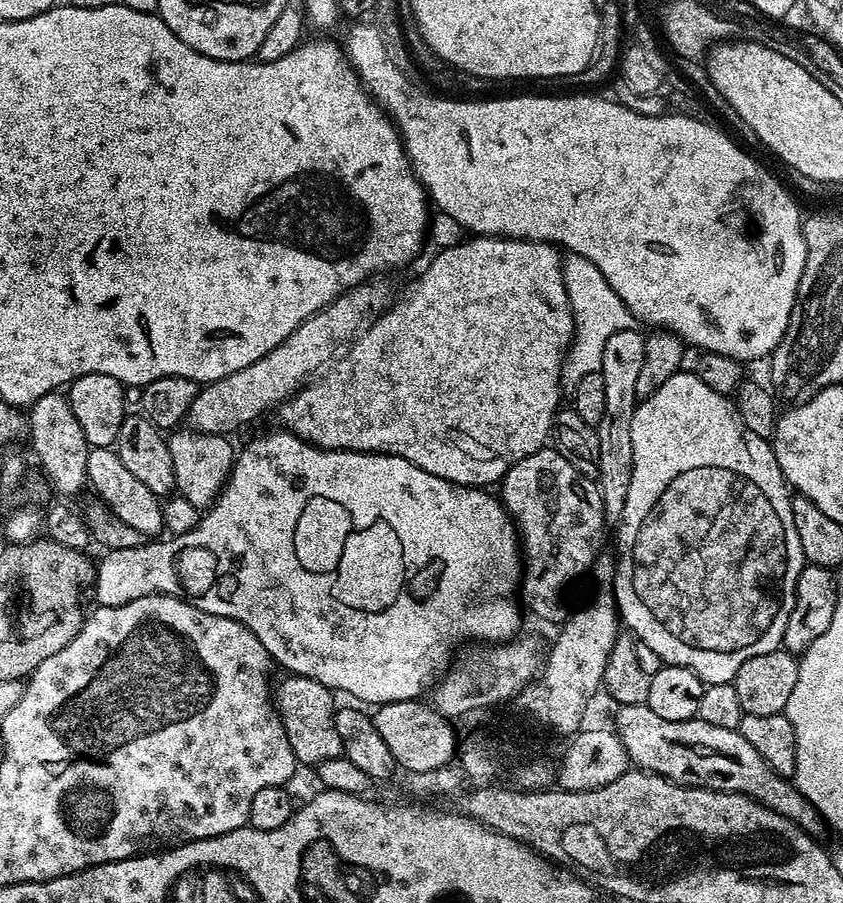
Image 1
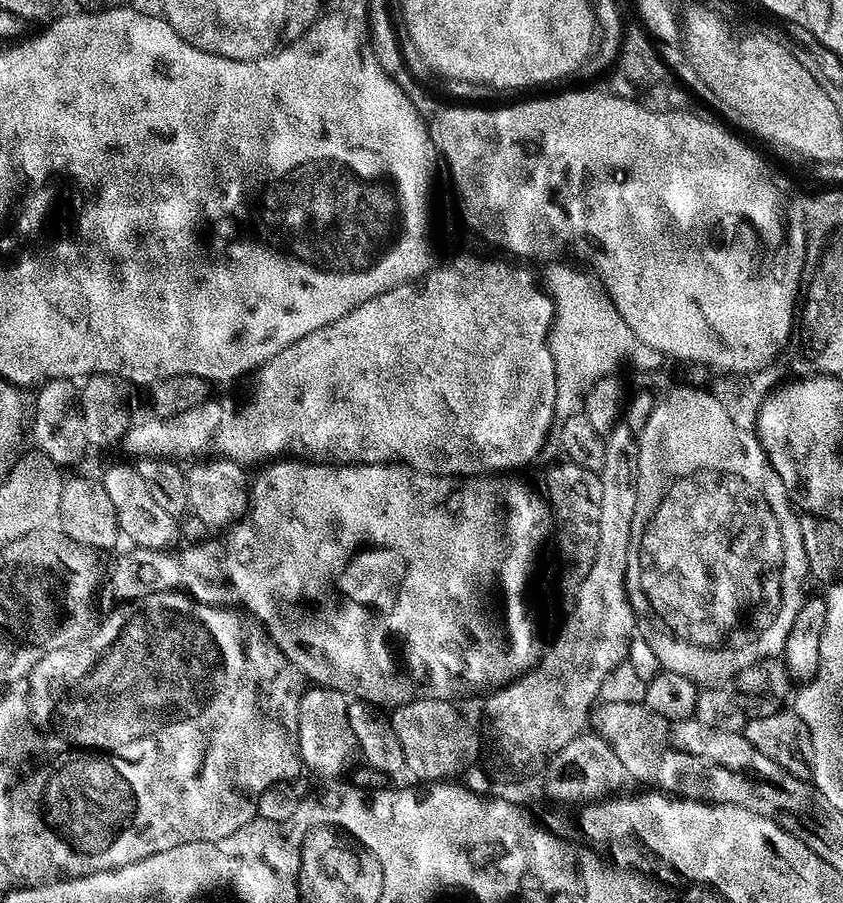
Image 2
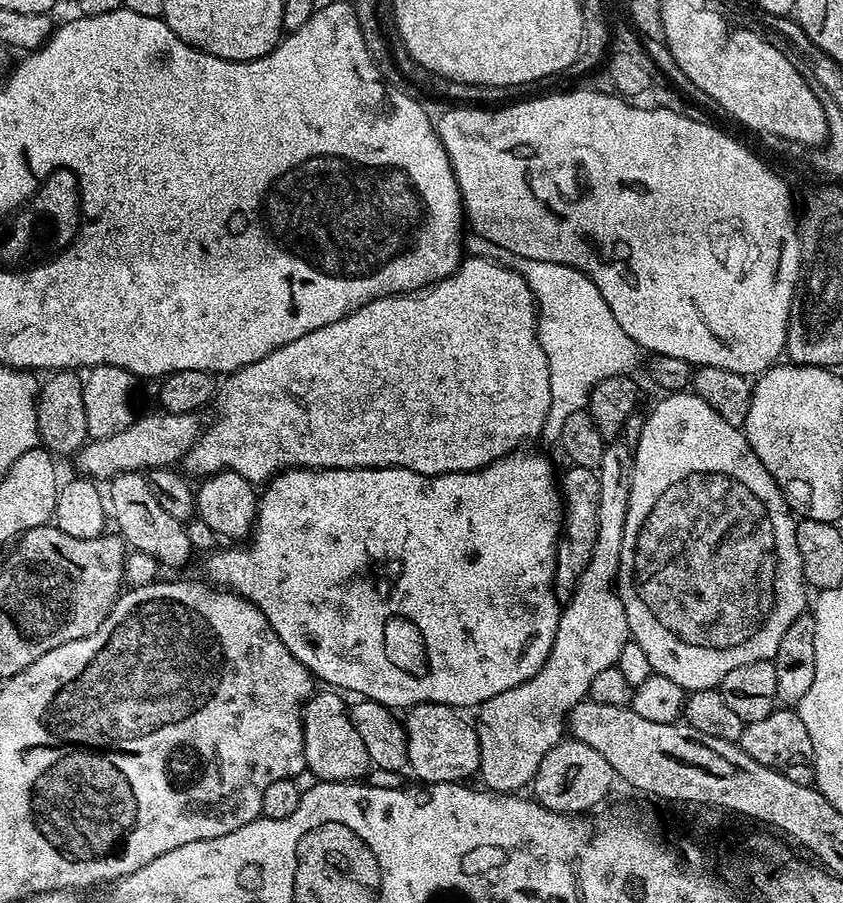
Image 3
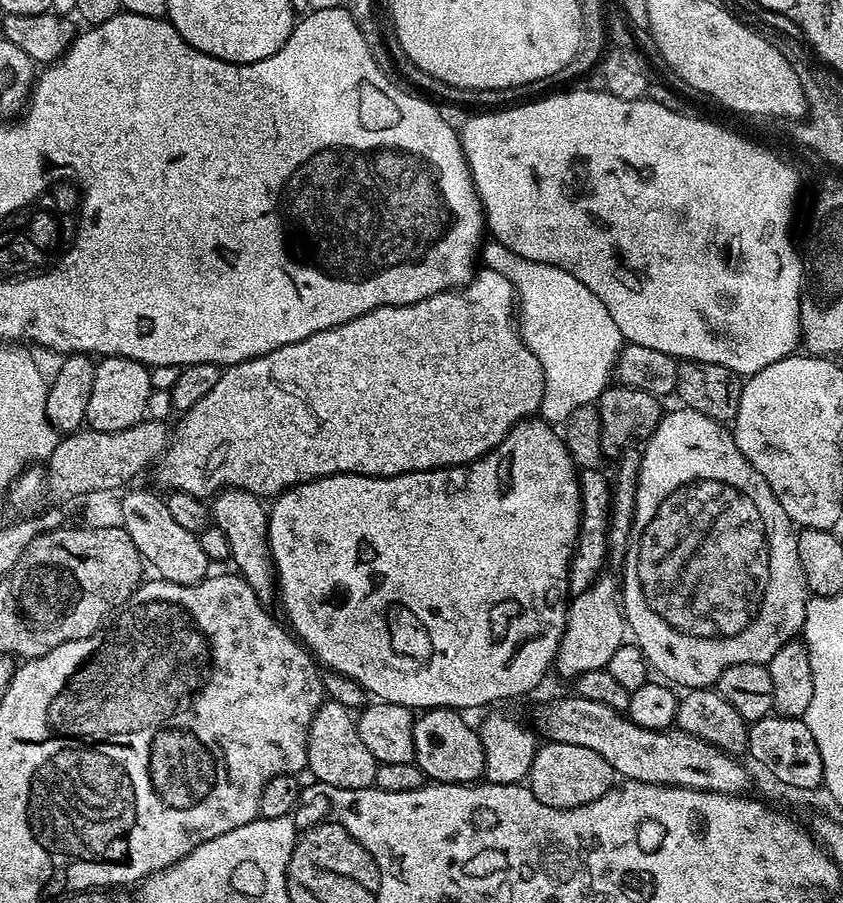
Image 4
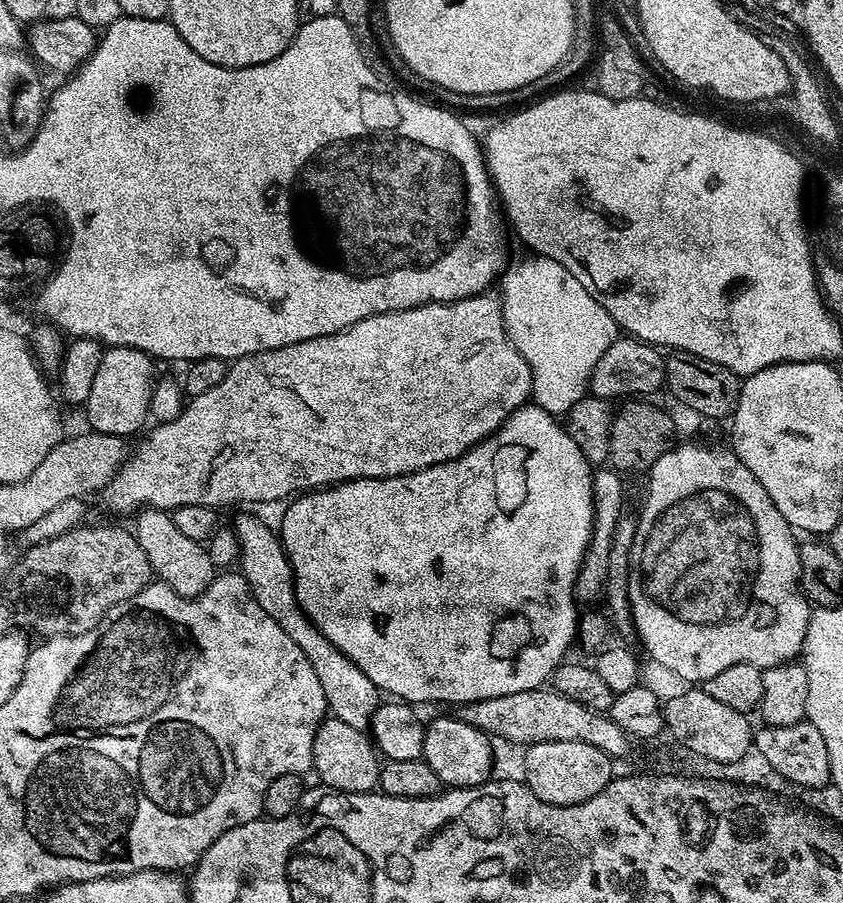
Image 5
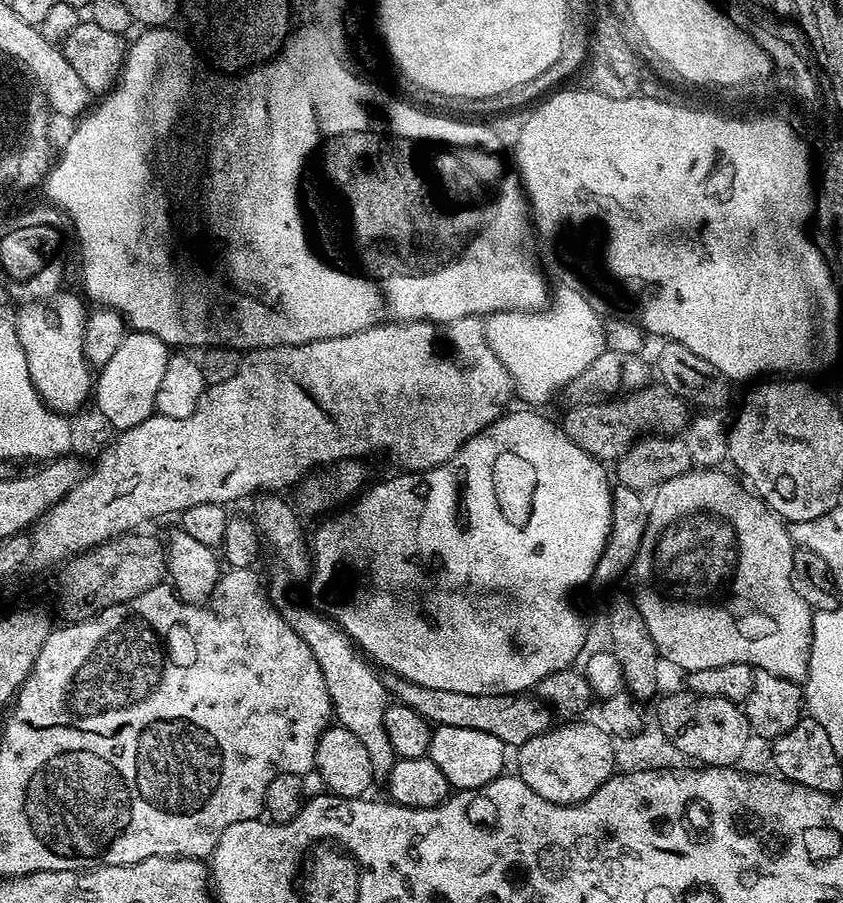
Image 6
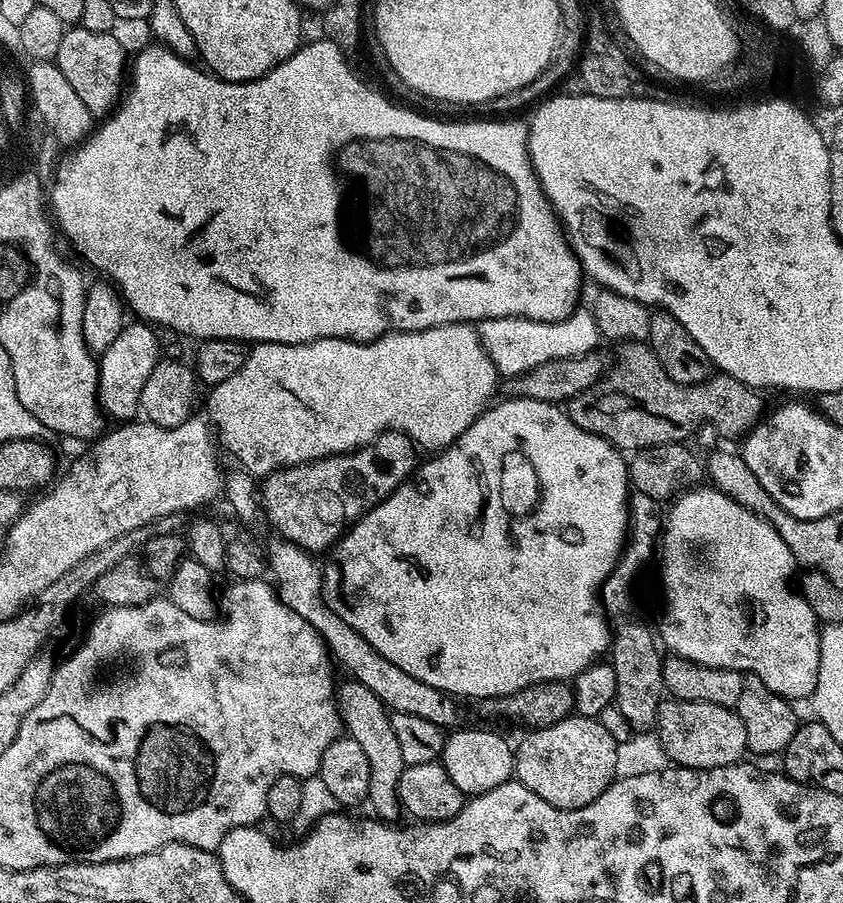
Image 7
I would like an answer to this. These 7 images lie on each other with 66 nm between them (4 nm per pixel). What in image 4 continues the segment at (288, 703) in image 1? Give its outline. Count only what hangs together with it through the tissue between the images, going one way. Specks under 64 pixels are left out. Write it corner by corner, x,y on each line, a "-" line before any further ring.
325,699
314,714
308,731
308,767
326,786
338,786
342,790
362,790
376,783
376,759
366,750
362,738
358,738
356,716
353,709
342,706
336,700

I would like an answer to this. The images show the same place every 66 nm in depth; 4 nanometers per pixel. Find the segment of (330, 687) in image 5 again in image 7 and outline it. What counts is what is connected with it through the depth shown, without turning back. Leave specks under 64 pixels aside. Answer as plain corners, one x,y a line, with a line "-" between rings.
353,678
346,679
339,689
338,696
342,701
342,728
347,735
352,737
358,746
362,746
366,754
366,762
370,762
370,790
367,803
372,804
375,819
385,822
399,821
402,816
400,794
398,786
405,770
402,749
398,738
394,734
394,726
389,709
374,694
374,690
368,690
362,682

